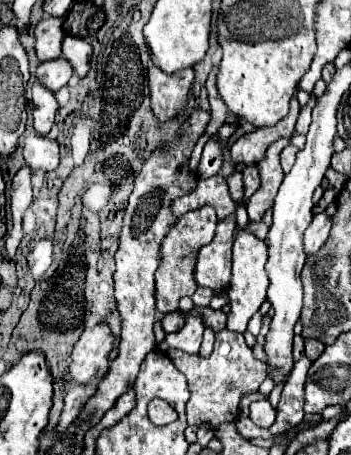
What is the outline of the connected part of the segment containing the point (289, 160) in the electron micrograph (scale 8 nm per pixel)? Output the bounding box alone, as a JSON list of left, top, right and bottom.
[280,146,298,174]

